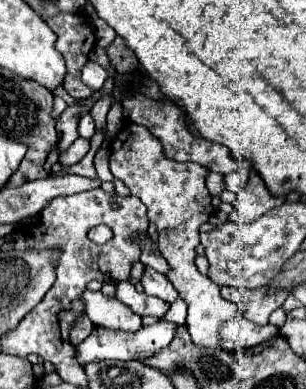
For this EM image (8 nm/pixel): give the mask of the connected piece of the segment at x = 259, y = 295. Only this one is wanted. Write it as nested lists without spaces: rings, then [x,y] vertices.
[[[223,288],[221,294],[225,300],[235,302],[241,308],[241,316],[255,324],[267,324],[269,314],[275,308],[281,308],[281,304],[287,298],[287,292],[271,292],[265,296],[265,288],[259,290],[237,290],[237,288]]]

